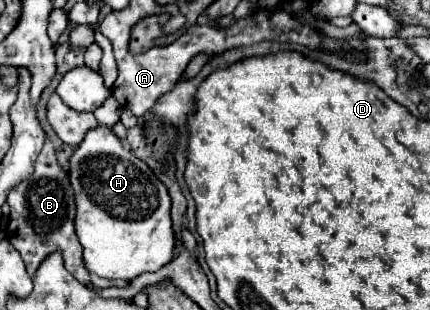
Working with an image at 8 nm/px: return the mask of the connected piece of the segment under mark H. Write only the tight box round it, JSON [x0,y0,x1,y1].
[69,125,173,279]

